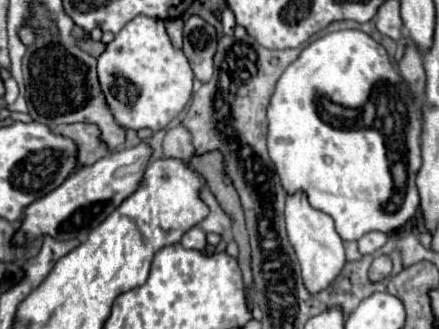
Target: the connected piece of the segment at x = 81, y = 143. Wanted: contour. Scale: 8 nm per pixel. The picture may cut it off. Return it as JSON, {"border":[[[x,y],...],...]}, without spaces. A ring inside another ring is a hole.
{"border":[[[68,124],[54,128],[54,132],[72,138],[78,144],[80,164],[94,164],[96,160],[110,154],[106,144],[100,140],[100,132],[94,124]]]}

